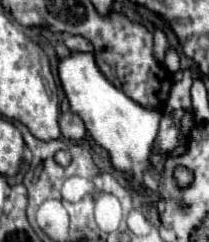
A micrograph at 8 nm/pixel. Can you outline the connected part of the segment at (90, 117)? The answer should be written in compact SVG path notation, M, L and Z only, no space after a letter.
M70 52L66 58L58 58L58 78L70 102L70 110L84 120L96 144L110 152L114 168L130 174L134 188L142 186L142 174L150 168L150 150L158 134L160 112L142 108L108 82L90 52Z

